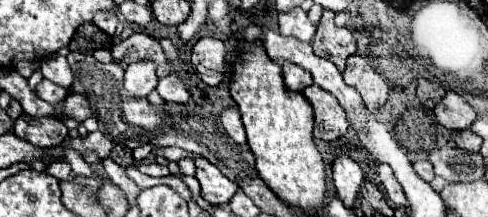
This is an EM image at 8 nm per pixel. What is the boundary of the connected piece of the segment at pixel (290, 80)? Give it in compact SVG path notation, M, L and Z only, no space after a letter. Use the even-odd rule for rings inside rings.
M292 62L282 64L282 74L284 74L286 88L292 90L292 92L302 92L306 86L312 84L310 72L306 72L304 68L300 68L300 66L292 64Z

